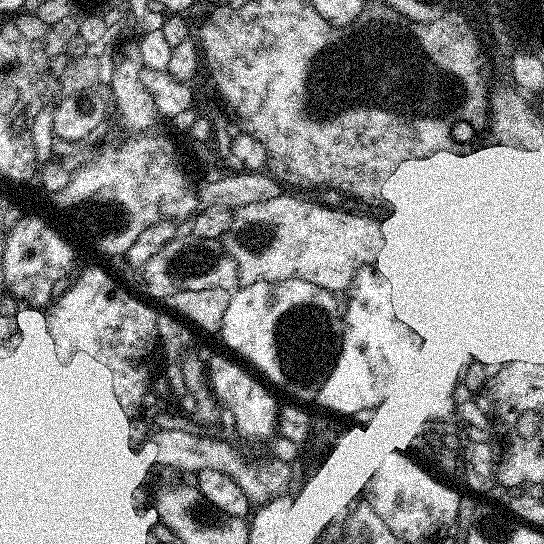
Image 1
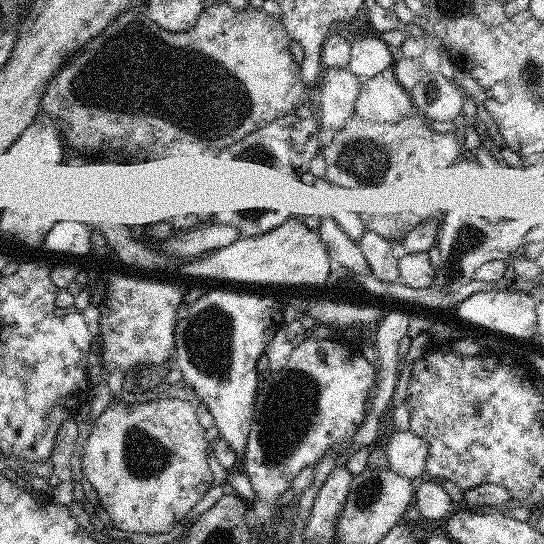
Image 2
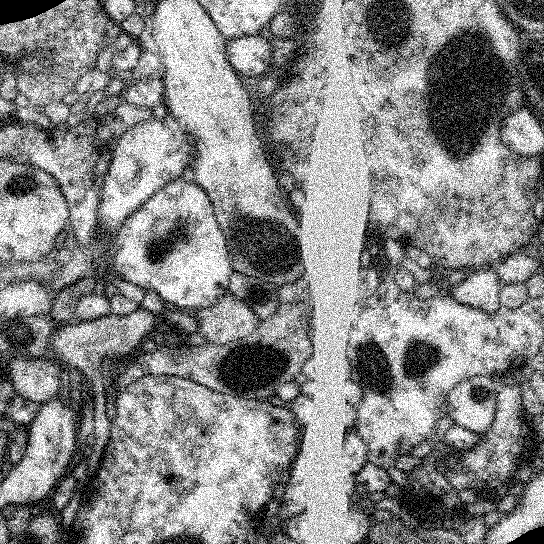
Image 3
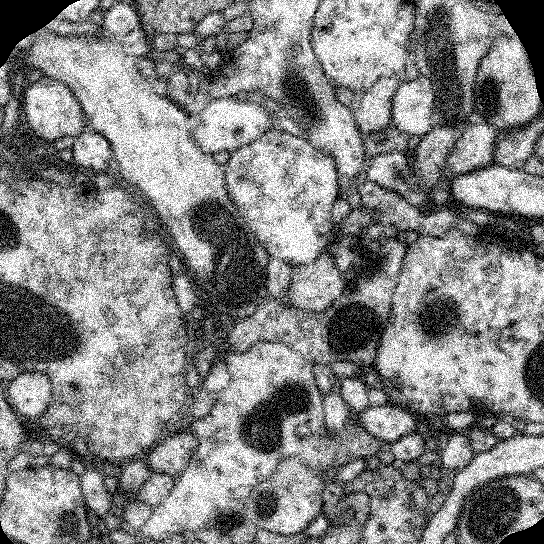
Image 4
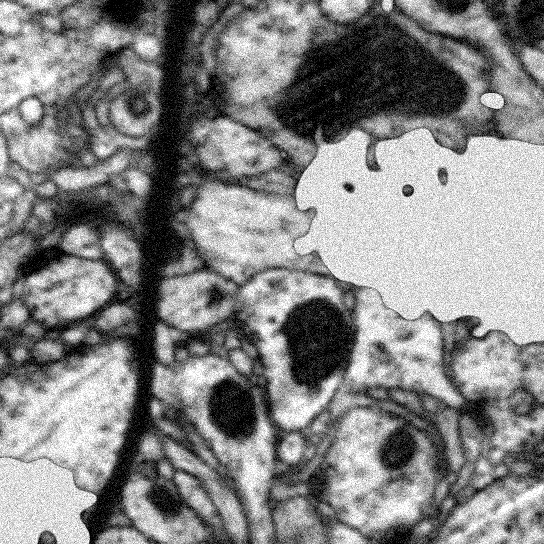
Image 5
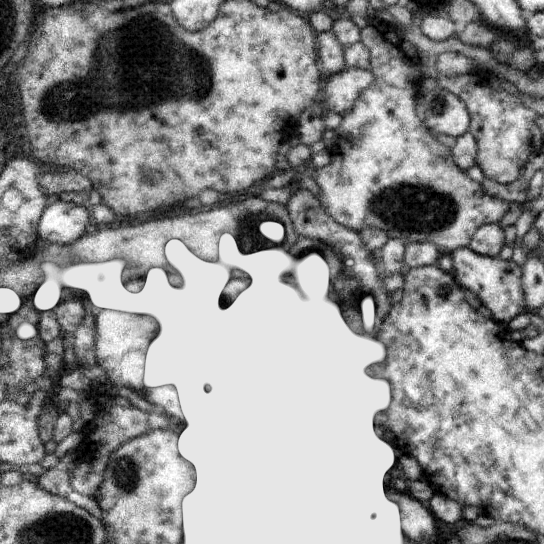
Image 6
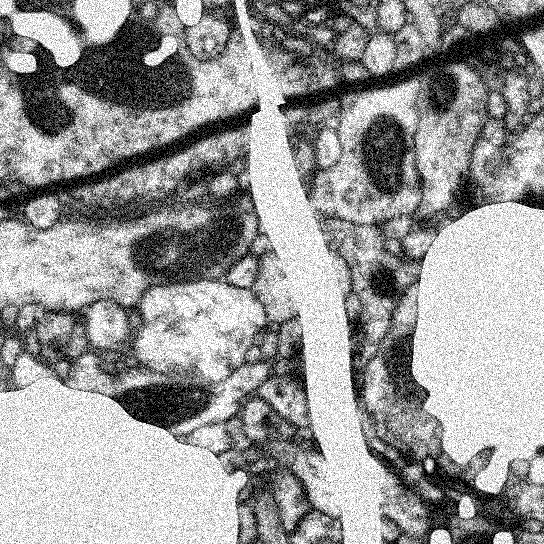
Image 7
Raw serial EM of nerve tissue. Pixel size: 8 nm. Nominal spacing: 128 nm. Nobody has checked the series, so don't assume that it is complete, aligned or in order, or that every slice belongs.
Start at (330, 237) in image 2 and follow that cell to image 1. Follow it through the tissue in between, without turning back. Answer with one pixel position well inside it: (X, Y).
(241, 190)

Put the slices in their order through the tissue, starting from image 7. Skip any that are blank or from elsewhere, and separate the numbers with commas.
7, 4, 3, 6, 1, 5, 2

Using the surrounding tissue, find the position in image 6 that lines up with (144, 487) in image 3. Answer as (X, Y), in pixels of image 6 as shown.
(452, 430)

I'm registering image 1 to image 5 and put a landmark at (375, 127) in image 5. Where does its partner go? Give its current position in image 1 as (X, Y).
(369, 128)

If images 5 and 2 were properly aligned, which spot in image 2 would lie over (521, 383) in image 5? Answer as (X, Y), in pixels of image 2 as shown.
(19, 372)

